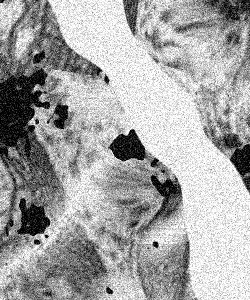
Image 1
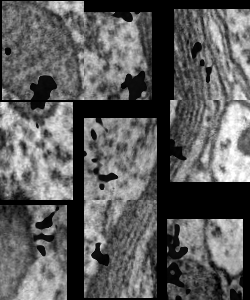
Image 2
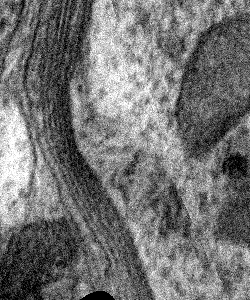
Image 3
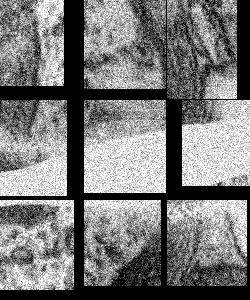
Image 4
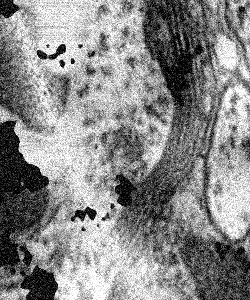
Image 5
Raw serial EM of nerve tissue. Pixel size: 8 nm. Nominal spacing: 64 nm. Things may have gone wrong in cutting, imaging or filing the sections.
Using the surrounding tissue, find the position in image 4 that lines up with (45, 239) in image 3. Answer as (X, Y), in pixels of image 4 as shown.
(217, 280)

